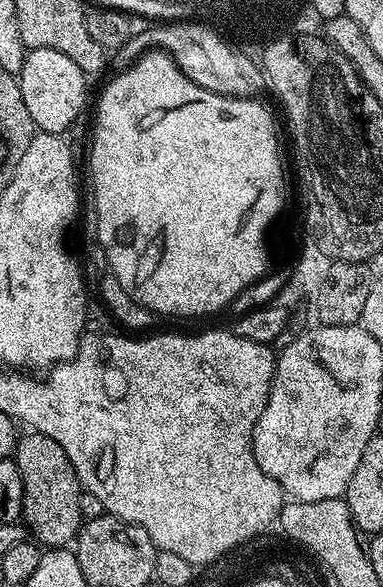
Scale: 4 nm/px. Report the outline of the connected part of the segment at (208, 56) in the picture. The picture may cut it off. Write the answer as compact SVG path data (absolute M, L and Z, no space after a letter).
M183 21L167 22L167 27L147 26L144 33L140 33L138 39L120 45L112 53L112 67L115 72L126 71L138 60L140 53L161 49L174 60L174 64L185 73L189 79L196 81L209 91L215 91L221 95L233 95L235 97L247 96L251 91L248 79L229 64L234 60L234 54L223 42L213 40L211 30L201 22L182 23Z

